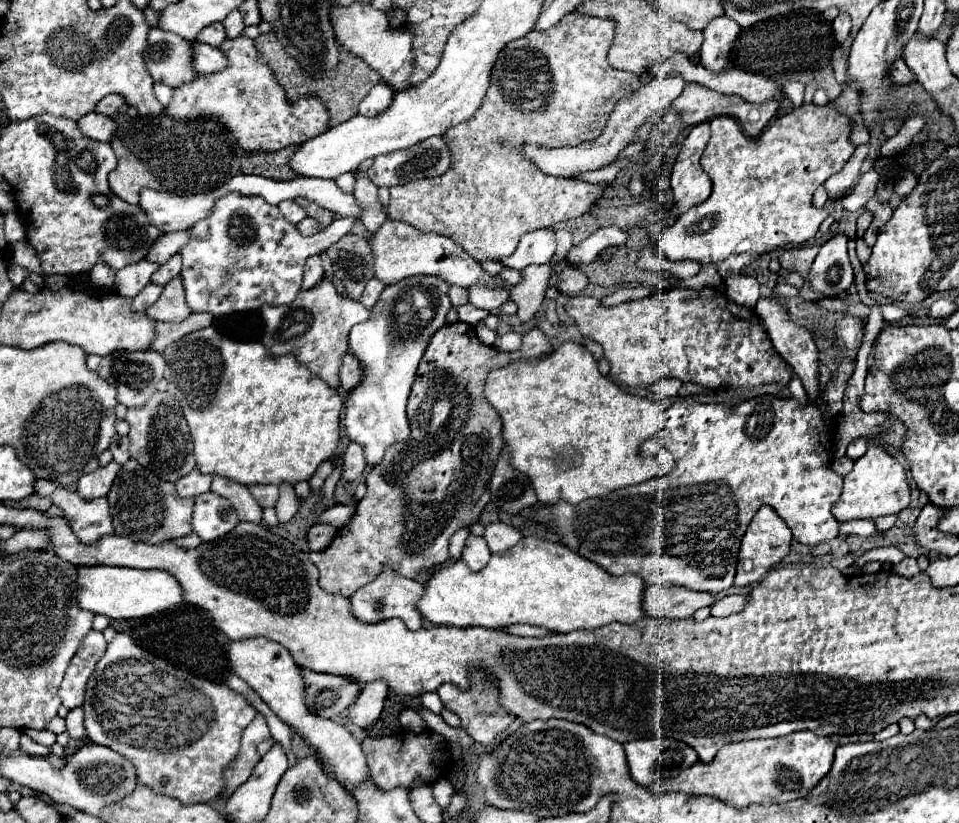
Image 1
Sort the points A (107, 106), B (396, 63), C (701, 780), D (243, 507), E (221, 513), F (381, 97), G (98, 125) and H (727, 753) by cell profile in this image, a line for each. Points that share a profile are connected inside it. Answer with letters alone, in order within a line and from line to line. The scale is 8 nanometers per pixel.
A
B
C H
D
E
F
G

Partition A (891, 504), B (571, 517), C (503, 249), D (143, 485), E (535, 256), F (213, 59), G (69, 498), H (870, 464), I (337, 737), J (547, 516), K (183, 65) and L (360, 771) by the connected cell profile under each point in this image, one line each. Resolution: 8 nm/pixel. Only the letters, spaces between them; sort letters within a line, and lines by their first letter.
A H
B J
C
D
E
F
G
I L
K

